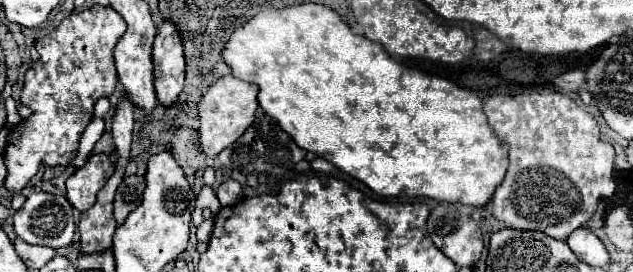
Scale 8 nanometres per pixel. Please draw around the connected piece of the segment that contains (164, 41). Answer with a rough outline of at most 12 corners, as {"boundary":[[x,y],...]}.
{"boundary":[[172,20],[158,26],[152,62],[158,102],[182,92],[182,34]]}

